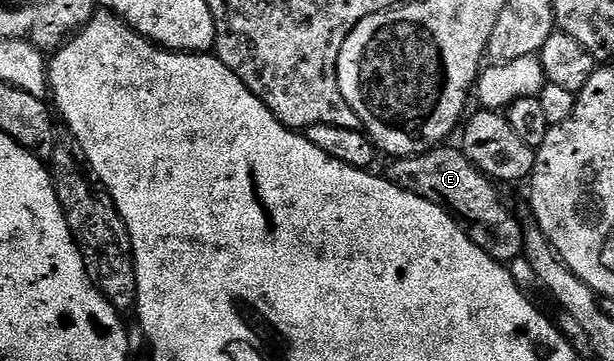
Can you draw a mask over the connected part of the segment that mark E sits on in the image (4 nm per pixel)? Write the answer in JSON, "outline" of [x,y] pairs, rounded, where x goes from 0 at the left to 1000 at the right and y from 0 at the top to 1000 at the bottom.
{"outline":[[[749,407],[704,410],[681,432],[656,432],[638,446],[637,496],[656,526],[715,571],[754,623],[761,659],[780,681],[801,720],[821,723],[822,709],[847,712],[853,701],[857,634],[842,598],[816,557],[818,524],[774,463]]]}

